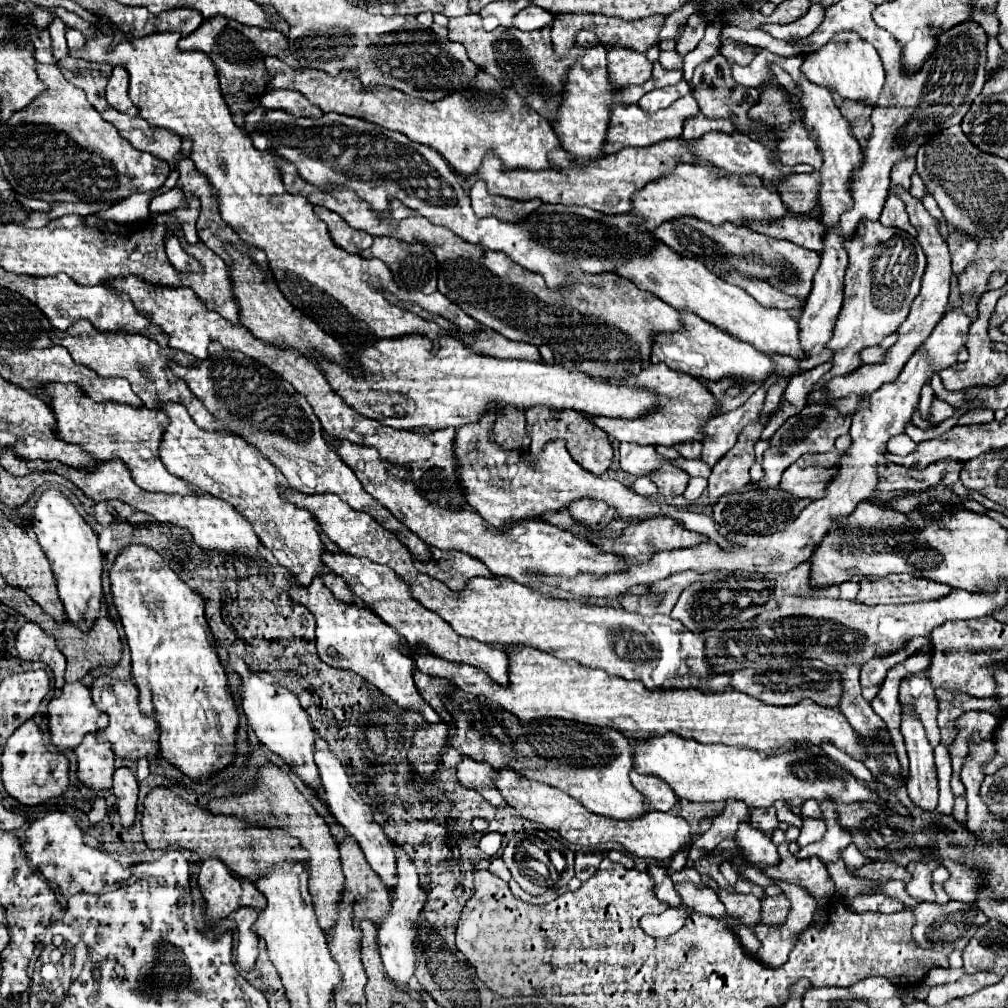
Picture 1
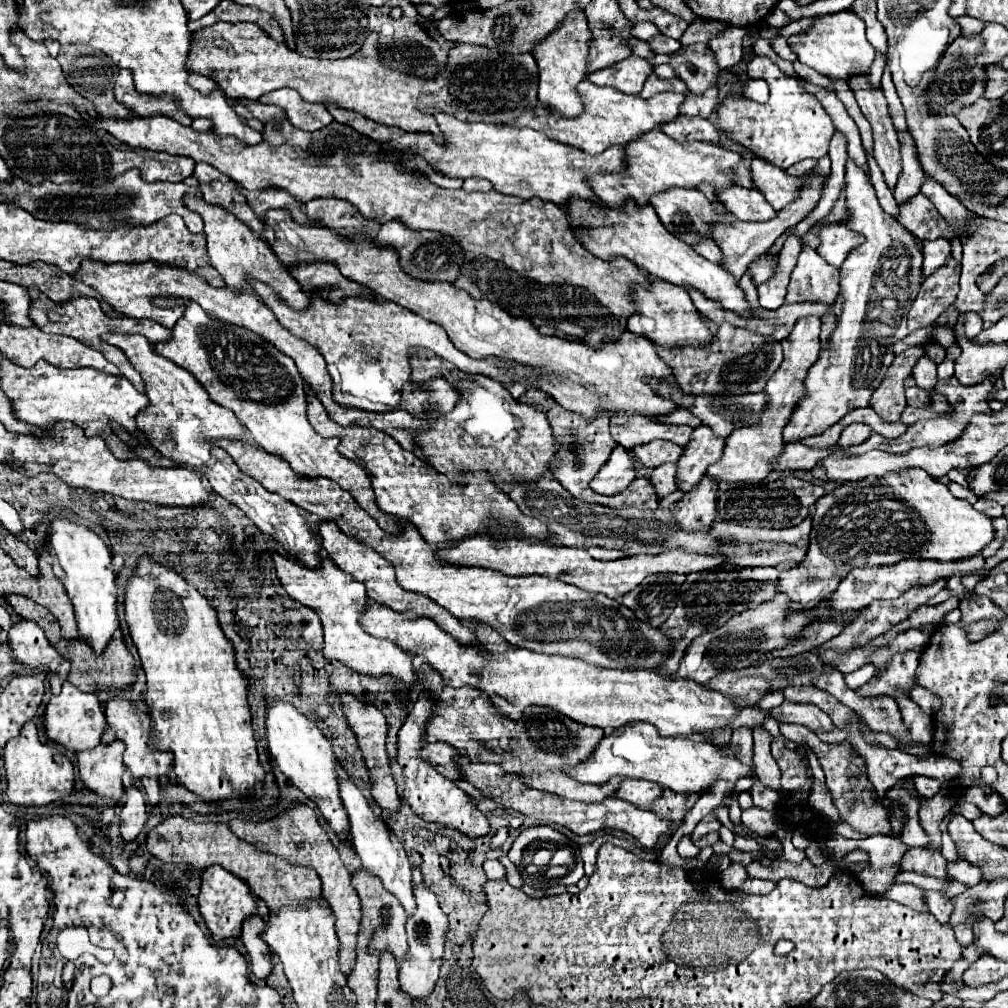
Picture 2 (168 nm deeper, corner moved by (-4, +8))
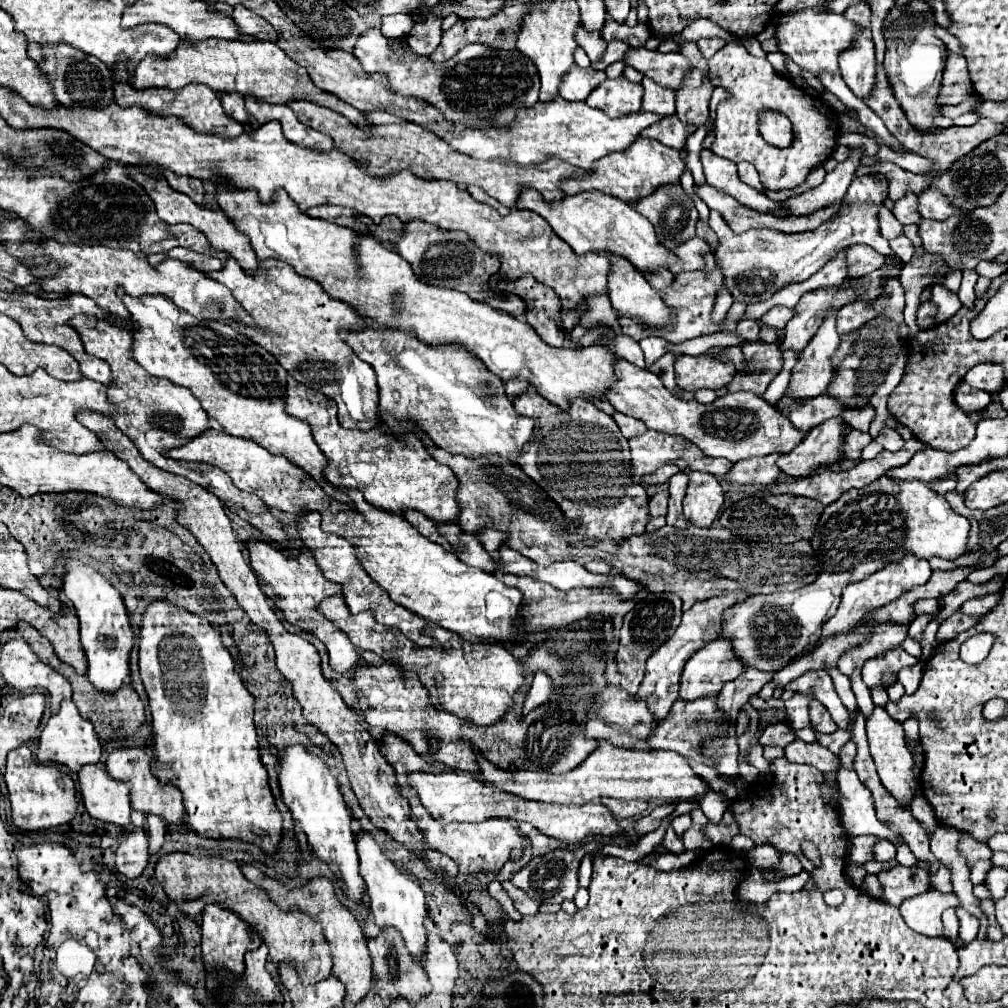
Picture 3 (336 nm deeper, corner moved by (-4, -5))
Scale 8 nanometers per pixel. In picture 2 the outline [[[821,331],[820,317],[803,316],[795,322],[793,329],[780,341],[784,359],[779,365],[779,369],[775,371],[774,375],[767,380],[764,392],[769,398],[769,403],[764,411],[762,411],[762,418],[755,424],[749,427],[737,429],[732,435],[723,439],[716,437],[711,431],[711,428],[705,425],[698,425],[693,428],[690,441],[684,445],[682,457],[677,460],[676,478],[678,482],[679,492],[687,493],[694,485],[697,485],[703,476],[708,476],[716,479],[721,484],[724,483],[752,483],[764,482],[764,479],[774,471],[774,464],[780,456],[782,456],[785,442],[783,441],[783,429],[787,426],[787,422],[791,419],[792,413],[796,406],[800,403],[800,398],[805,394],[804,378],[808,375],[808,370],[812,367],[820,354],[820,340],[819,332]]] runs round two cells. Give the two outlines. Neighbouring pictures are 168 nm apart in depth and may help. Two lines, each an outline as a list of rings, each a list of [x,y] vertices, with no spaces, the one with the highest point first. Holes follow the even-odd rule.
[[[803,316],[795,322],[789,335],[780,341],[784,359],[779,369],[767,380],[764,392],[769,398],[769,403],[761,413],[762,418],[755,425],[737,429],[727,437],[722,456],[719,461],[709,465],[706,476],[721,484],[739,484],[764,482],[767,475],[774,471],[774,464],[782,456],[786,445],[782,437],[783,429],[800,403],[800,398],[805,394],[804,378],[820,354],[820,331],[820,317]]]
[[[702,424],[693,428],[690,441],[676,463],[679,492],[687,493],[706,476],[709,465],[719,461],[725,445],[726,439],[716,437],[711,428]]]

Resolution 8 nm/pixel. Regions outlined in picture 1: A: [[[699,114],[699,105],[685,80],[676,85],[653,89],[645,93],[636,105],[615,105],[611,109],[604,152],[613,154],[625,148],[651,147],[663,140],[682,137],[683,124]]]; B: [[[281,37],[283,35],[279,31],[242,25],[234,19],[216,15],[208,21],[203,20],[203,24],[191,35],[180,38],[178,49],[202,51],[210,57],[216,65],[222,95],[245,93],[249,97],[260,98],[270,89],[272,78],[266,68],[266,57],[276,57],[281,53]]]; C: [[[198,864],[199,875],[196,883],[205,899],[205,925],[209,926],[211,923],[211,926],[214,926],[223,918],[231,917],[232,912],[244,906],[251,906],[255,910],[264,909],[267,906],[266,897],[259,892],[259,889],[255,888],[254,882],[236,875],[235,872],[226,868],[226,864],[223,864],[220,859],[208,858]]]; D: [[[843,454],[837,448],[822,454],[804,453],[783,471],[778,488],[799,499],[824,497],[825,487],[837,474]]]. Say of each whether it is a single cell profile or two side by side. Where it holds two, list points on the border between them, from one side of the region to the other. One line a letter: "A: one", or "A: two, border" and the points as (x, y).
A: two, border (690, 90), (665, 108), (654, 112), (646, 112), (636, 104)
B: one
C: one
D: one

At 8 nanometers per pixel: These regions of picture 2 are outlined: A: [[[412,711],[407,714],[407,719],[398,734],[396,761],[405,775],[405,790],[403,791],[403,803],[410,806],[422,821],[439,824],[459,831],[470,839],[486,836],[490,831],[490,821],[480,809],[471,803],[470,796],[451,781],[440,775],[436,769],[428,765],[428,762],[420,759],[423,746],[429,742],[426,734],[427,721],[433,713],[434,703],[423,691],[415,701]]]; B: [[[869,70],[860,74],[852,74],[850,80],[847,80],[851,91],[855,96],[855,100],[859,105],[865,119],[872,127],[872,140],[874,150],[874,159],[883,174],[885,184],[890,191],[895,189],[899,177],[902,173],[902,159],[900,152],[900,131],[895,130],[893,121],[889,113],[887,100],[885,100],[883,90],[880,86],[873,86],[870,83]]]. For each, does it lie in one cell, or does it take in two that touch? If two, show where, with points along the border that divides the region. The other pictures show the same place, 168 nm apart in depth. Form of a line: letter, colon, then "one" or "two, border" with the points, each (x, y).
A: one
B: one

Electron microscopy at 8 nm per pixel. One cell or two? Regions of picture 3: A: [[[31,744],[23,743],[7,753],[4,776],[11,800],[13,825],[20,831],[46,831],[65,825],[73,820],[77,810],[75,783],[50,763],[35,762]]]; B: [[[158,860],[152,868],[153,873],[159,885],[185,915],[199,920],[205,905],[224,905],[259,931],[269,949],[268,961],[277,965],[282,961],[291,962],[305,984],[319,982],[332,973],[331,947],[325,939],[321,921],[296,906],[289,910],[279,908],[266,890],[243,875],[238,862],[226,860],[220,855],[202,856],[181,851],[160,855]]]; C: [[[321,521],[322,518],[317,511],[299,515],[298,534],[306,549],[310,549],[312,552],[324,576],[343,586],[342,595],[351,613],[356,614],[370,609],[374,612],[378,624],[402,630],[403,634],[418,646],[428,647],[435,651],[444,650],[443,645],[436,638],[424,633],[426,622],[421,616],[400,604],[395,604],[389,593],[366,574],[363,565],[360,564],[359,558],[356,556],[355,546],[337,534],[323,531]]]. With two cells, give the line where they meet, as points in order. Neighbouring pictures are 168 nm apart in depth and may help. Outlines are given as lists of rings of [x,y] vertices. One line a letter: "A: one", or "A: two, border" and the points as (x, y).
A: one
B: one
C: one

